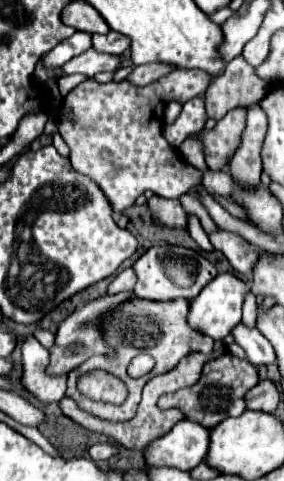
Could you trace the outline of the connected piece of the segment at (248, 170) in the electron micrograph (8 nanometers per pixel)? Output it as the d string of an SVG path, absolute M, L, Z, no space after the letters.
M258 104L248 108L248 122L242 134L242 144L236 150L234 158L230 160L230 174L238 186L258 188L260 174L262 174L262 160L260 160L260 146L266 134L266 114L260 110Z

